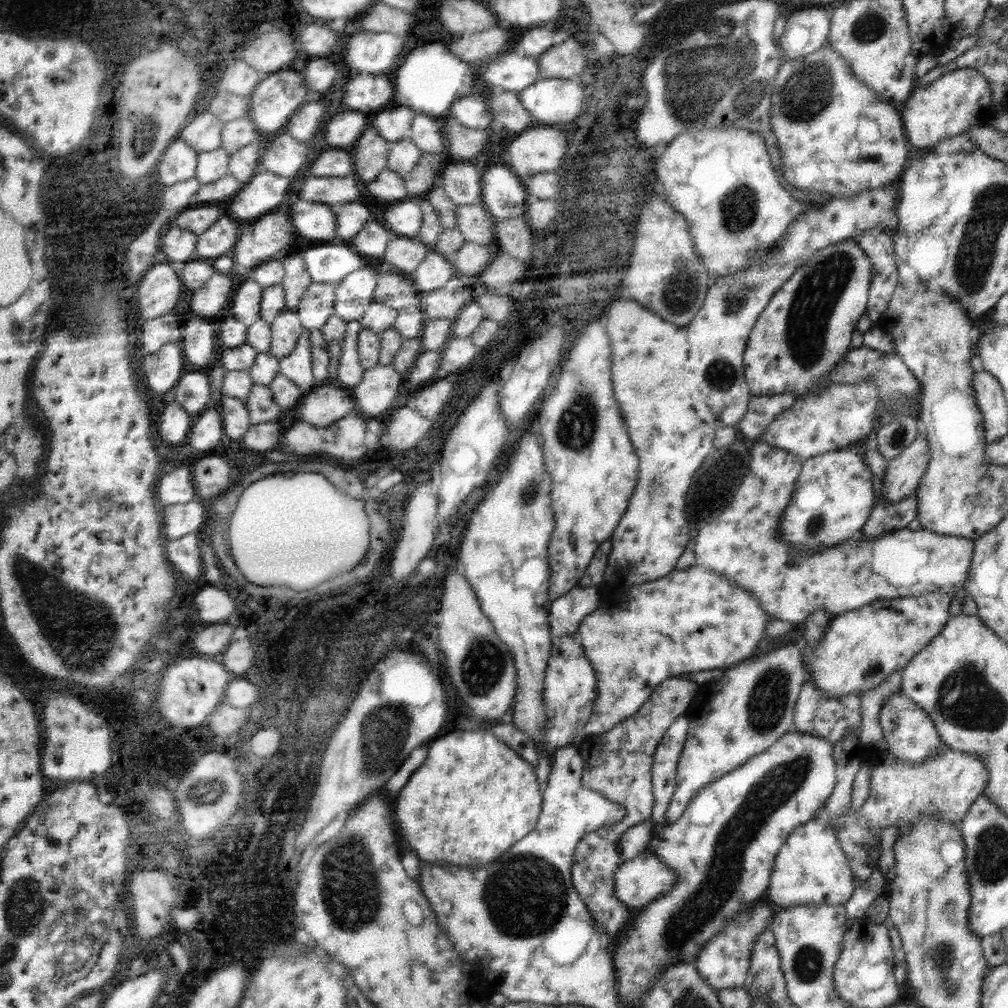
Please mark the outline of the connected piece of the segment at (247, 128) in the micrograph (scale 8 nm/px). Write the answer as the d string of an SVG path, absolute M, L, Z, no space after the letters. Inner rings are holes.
M248 117L226 122L221 130L221 148L224 148L228 155L233 154L243 146L262 140L260 134L257 126Z

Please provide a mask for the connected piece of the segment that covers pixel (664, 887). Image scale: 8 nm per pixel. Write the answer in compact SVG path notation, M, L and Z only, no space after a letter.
M643 850L636 858L624 861L613 874L613 889L618 900L637 910L675 886L677 874L659 856Z

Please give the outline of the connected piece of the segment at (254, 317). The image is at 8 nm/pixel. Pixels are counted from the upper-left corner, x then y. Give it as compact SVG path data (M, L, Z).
M248 276L232 293L230 315L247 327L258 322L261 319L259 312L263 289L263 286Z

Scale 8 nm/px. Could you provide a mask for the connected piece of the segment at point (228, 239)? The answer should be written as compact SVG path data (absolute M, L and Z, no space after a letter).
M229 213L222 214L219 219L198 236L195 258L218 258L222 254L231 255L242 228Z

